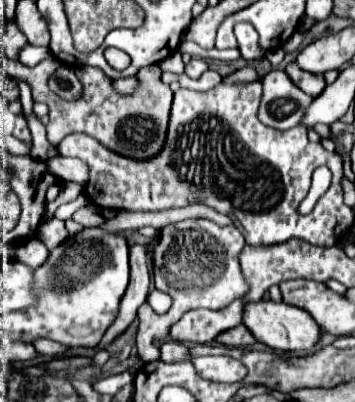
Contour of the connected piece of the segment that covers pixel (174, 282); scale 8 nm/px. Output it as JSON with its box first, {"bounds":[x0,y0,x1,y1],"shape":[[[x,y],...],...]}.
{"bounds":[136,220,246,362],"shape":[[[184,220],[184,222],[170,224],[162,230],[162,240],[160,240],[158,248],[154,248],[154,268],[152,270],[154,270],[156,288],[172,296],[172,308],[166,314],[156,314],[150,306],[142,306],[138,309],[139,326],[136,335],[136,347],[144,362],[158,360],[156,342],[168,338],[170,326],[174,326],[182,318],[184,312],[196,310],[196,308],[222,310],[232,300],[246,294],[246,292],[240,292],[242,284],[240,284],[240,272],[238,272],[238,268],[240,268],[238,256],[240,256],[242,248],[244,248],[244,236],[234,226],[218,226],[212,220]]]}

